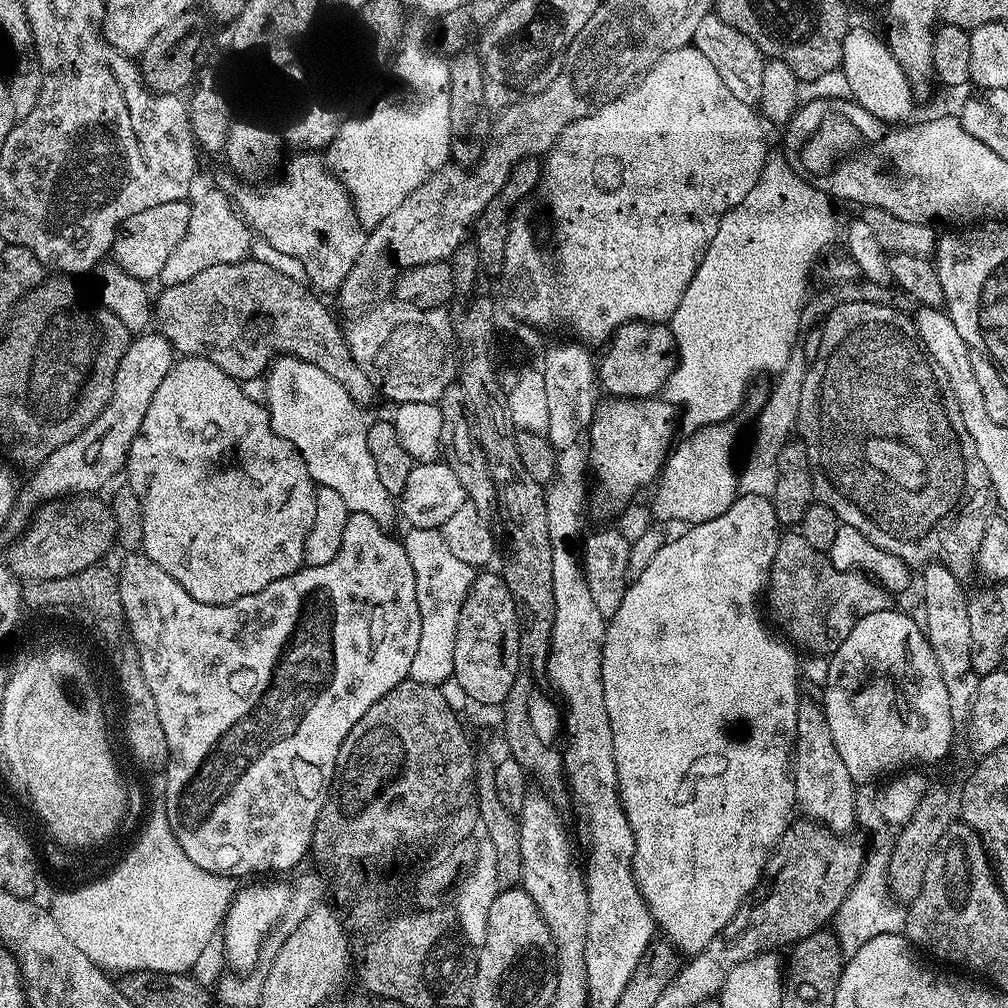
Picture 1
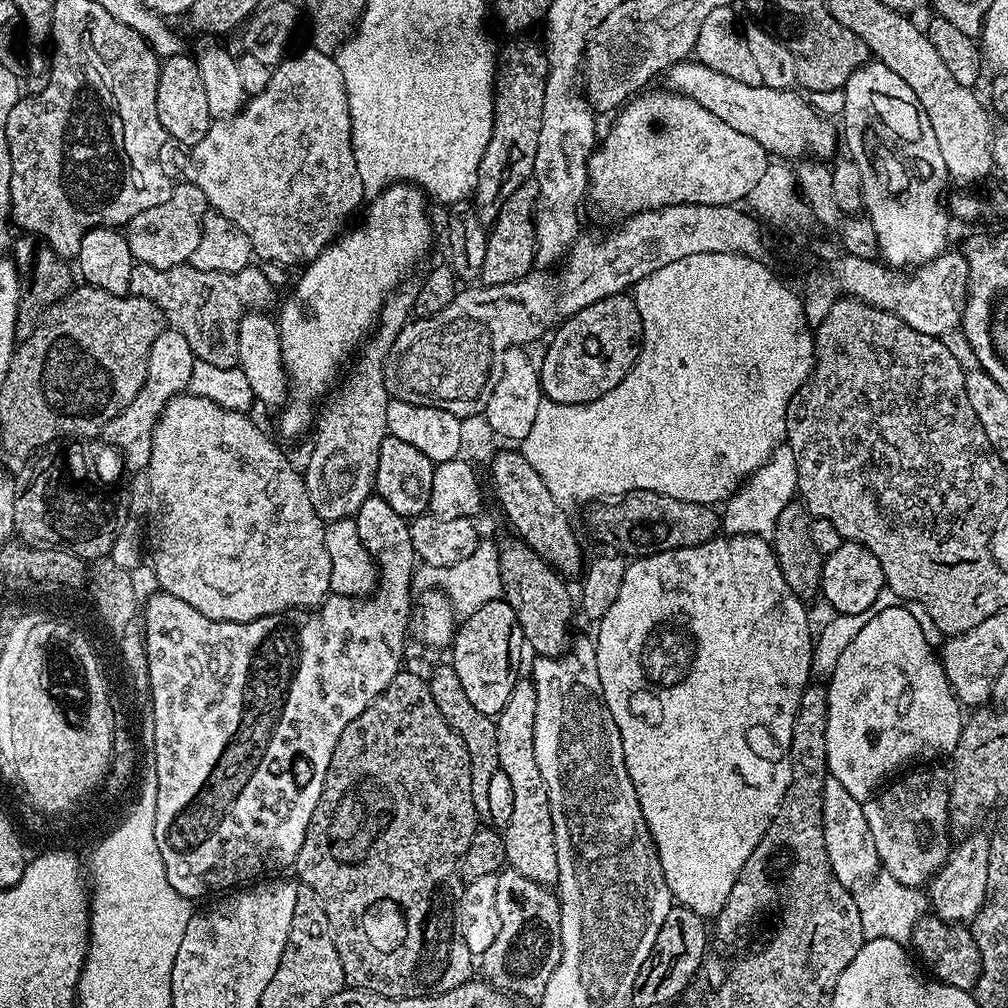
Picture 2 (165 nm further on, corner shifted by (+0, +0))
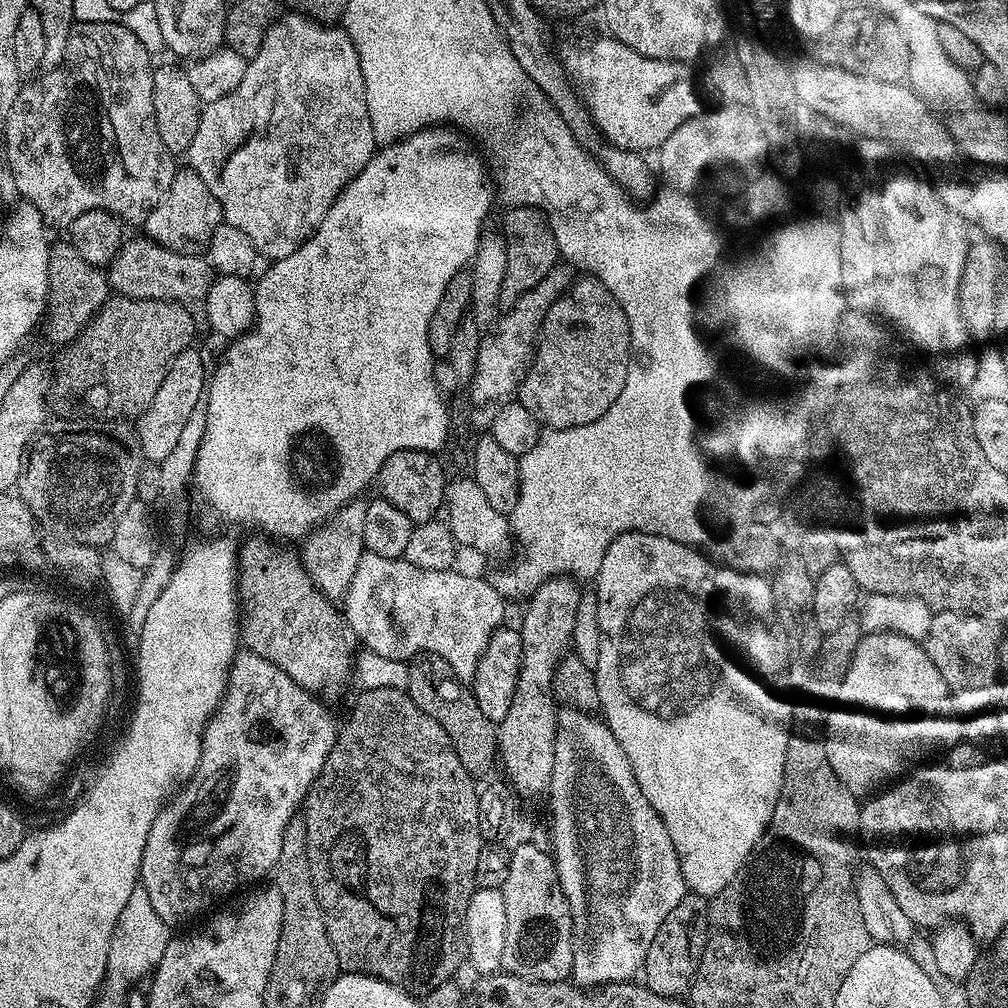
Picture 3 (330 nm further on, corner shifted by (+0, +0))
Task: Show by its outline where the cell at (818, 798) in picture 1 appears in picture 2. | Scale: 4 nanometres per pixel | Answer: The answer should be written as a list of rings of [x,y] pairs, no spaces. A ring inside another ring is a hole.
[[[831,778],[824,783],[822,830],[826,838],[826,858],[830,858],[834,878],[838,878],[842,886],[849,890],[857,890],[875,879],[882,865],[878,858],[878,850],[874,850],[874,834],[870,834],[870,826],[866,823],[863,803],[855,800],[842,787],[842,782]]]

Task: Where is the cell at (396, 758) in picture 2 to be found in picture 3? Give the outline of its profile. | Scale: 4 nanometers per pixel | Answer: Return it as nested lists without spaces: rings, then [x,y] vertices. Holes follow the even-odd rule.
[[[364,688],[352,708],[352,717],[336,733],[336,741],[302,805],[302,819],[306,826],[308,857],[312,867],[312,881],[320,908],[324,912],[326,934],[338,954],[338,962],[345,973],[358,972],[361,976],[376,976],[413,994],[423,994],[453,979],[466,960],[464,919],[466,906],[474,891],[478,870],[478,854],[482,847],[478,822],[478,784],[458,758],[446,730],[435,716],[414,706],[403,688]]]

